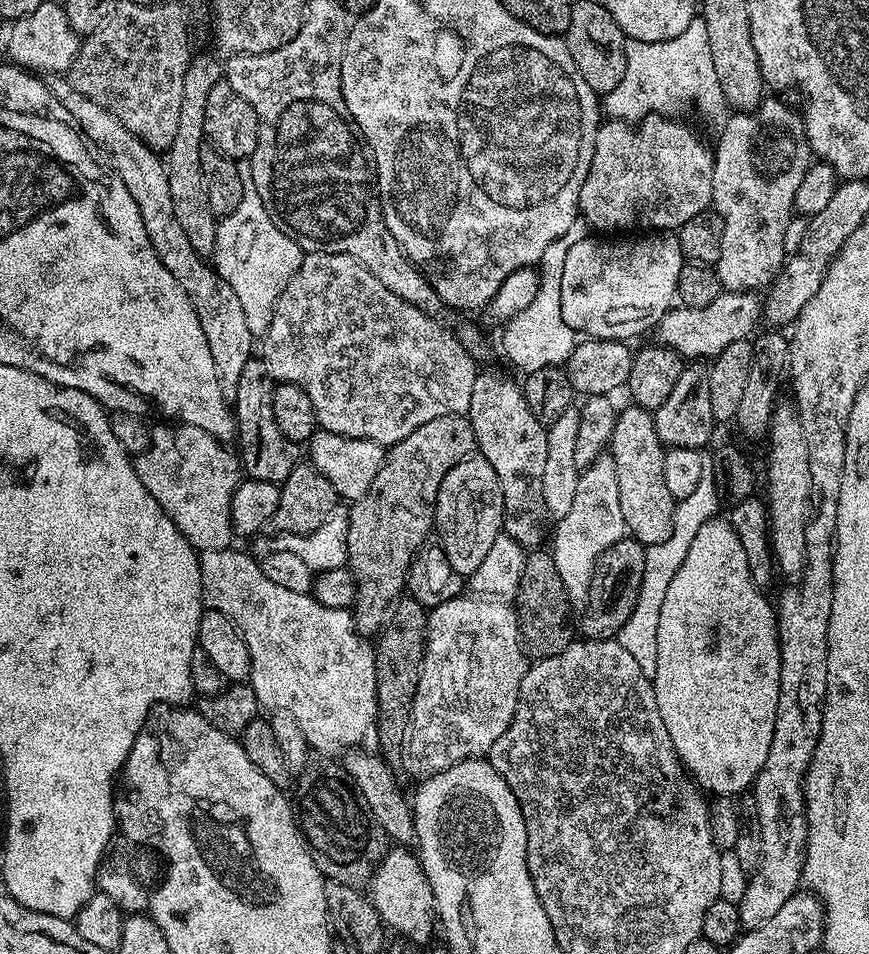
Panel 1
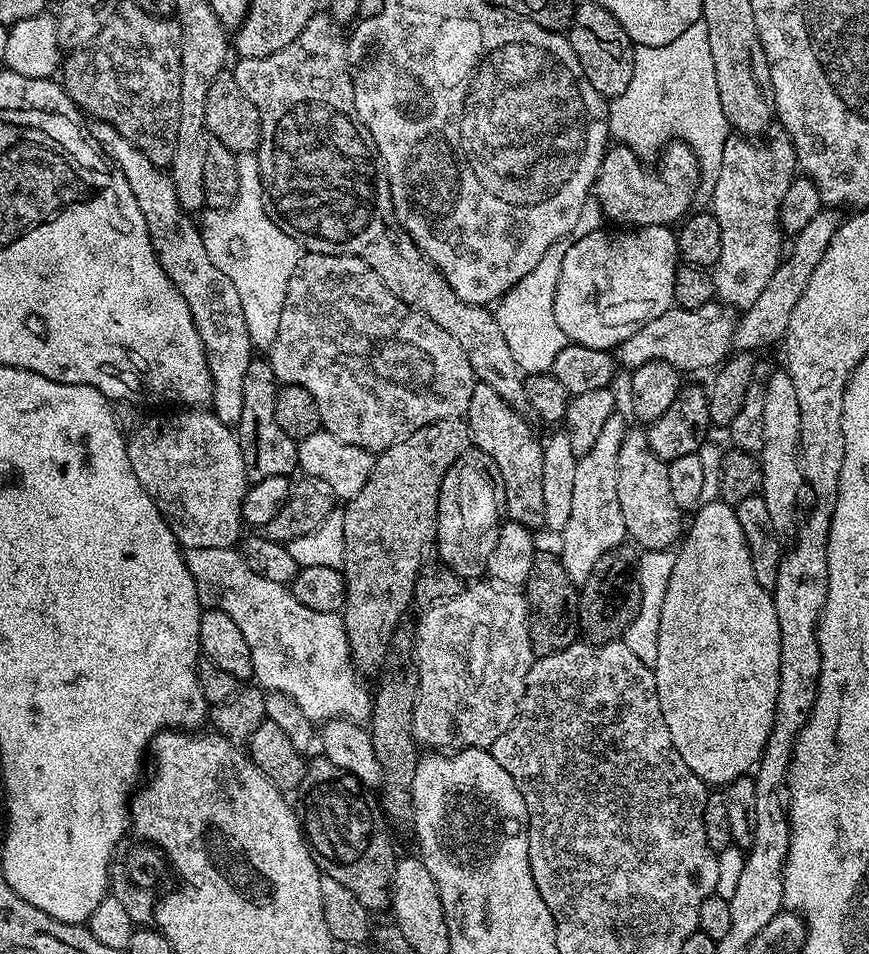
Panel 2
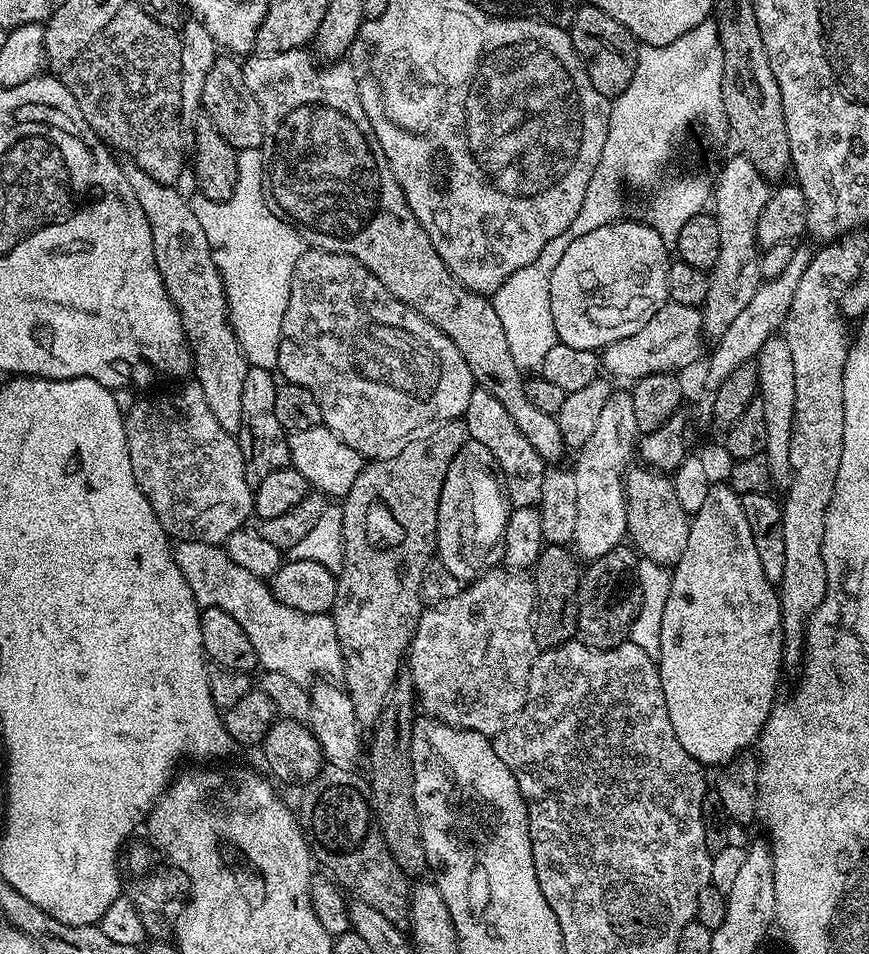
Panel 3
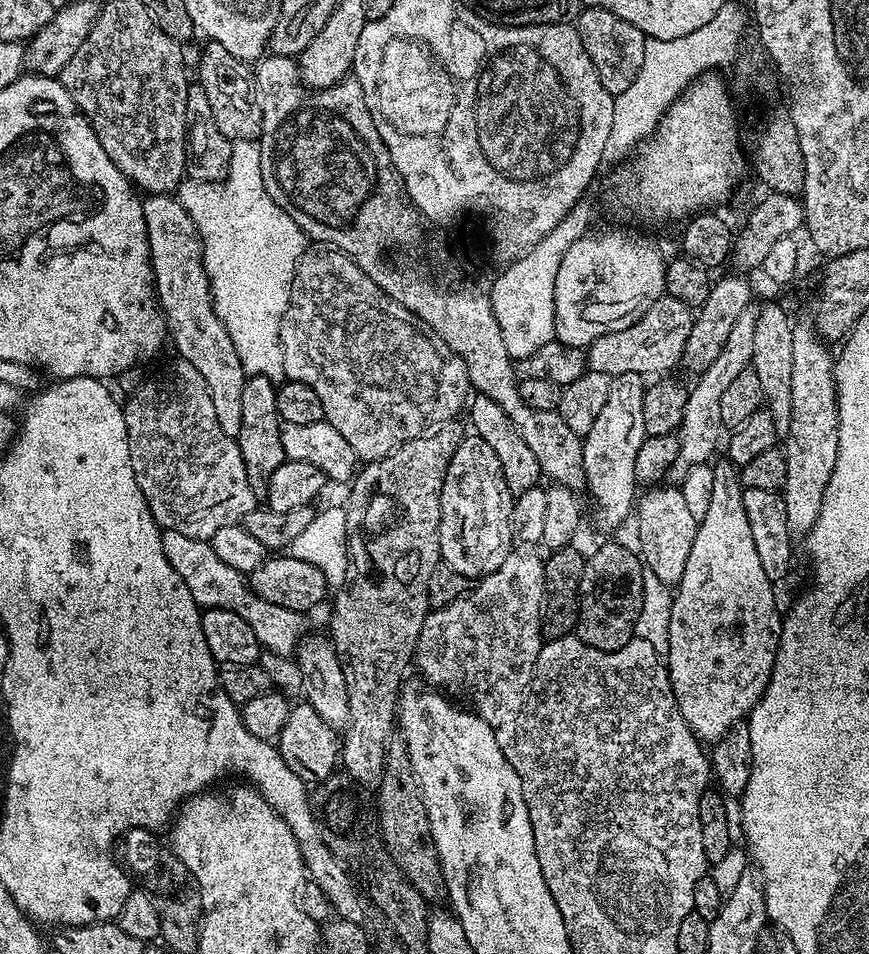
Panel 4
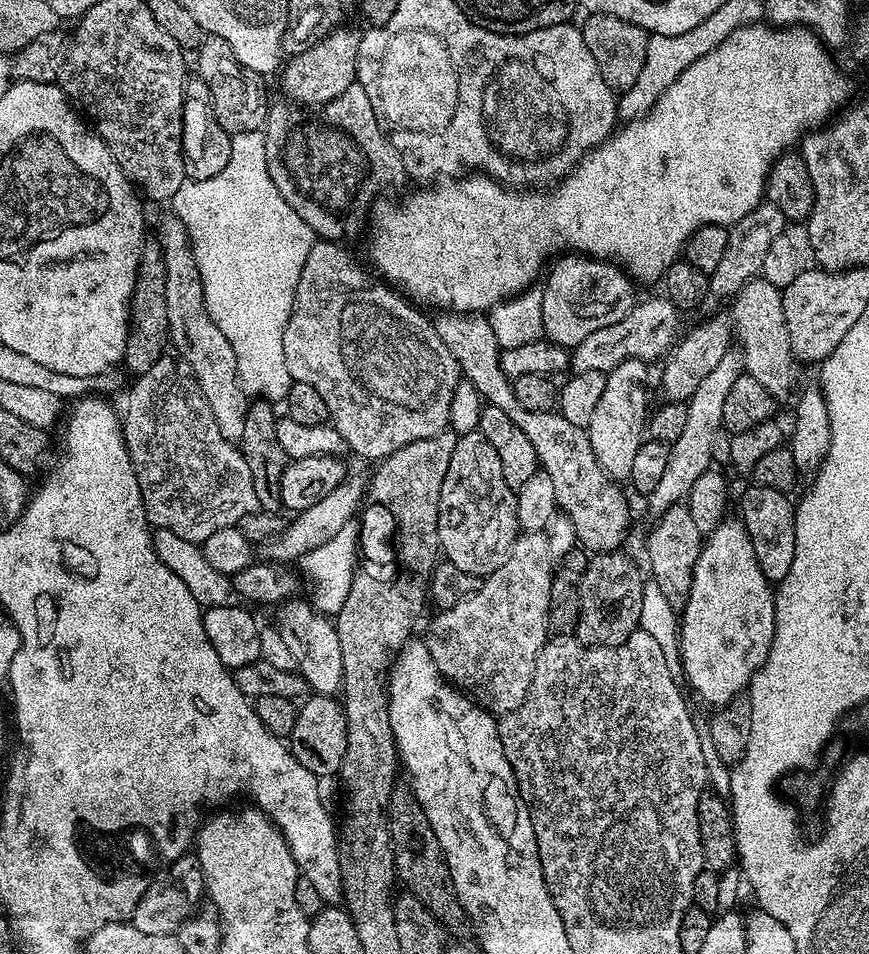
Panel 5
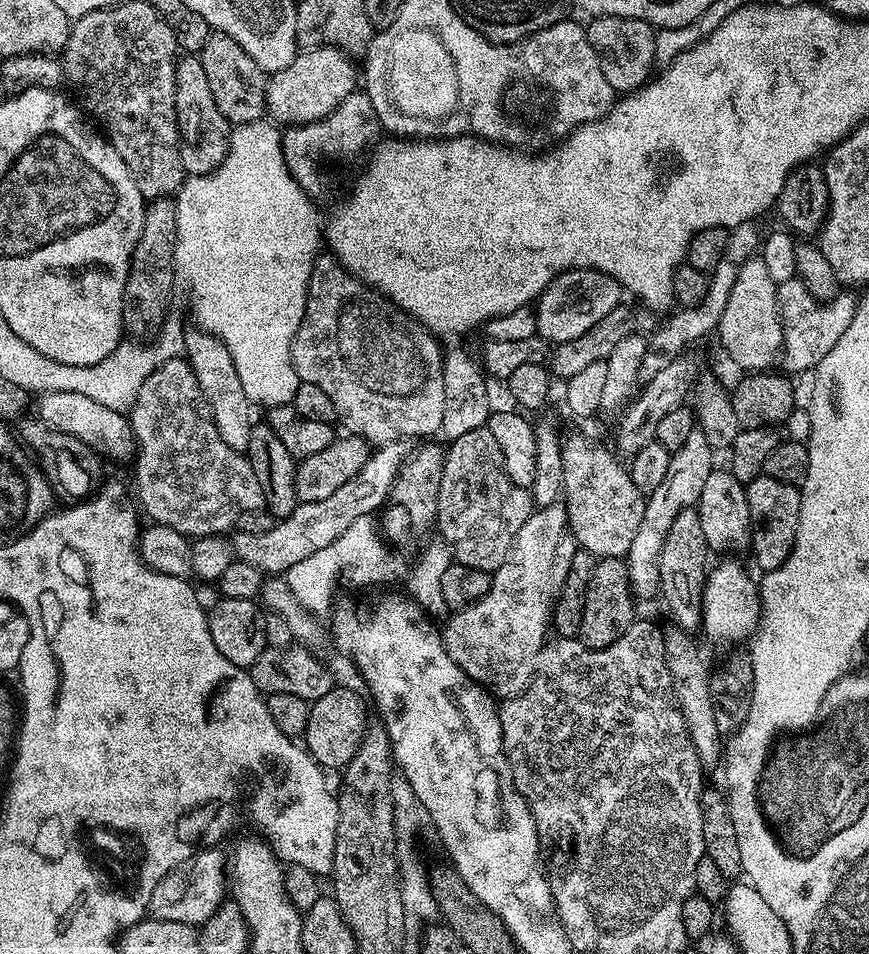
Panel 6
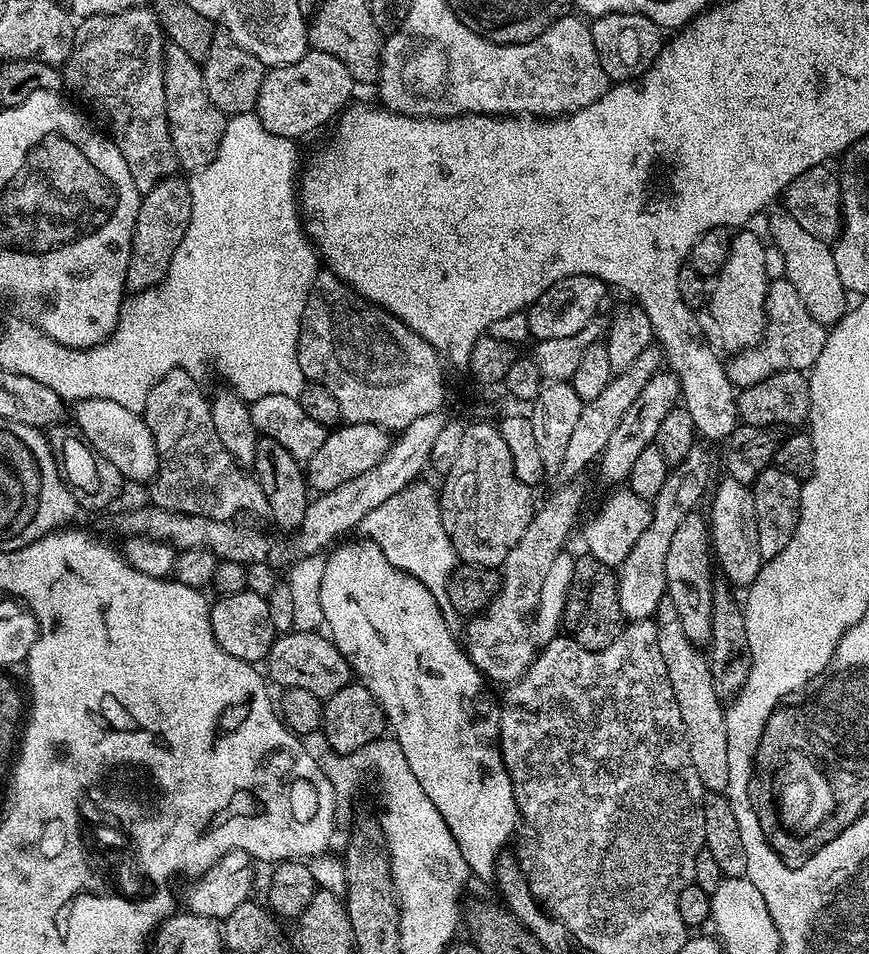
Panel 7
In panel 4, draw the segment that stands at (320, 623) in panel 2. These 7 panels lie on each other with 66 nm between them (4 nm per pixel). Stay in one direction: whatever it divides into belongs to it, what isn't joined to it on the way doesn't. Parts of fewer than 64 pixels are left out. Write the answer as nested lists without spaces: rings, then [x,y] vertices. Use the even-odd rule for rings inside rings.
[[[169,528],[161,531],[162,550],[166,553],[166,562],[174,566],[178,578],[186,582],[186,590],[194,594],[194,602],[201,609],[221,608],[234,610],[244,621],[250,622],[250,630],[254,630],[254,638],[258,638],[261,649],[265,653],[291,657],[295,653],[301,639],[300,631],[304,628],[305,617],[294,610],[286,610],[286,606],[274,606],[274,602],[266,602],[266,598],[258,598],[248,584],[245,573],[234,570],[234,566],[222,562],[218,554],[214,554],[211,543],[198,538],[186,538],[186,534],[178,534],[178,530]]]

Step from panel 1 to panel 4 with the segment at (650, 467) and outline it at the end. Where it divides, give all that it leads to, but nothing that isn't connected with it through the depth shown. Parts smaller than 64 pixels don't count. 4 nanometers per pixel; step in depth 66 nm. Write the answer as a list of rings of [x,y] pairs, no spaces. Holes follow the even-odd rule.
[[[652,486],[645,492],[648,493],[645,496],[643,493],[639,497],[634,508],[636,536],[640,539],[638,555],[647,571],[655,574],[663,584],[676,586],[686,567],[686,558],[690,555],[698,522],[694,514],[690,514],[690,509],[686,506],[686,498],[682,498],[679,487]]]

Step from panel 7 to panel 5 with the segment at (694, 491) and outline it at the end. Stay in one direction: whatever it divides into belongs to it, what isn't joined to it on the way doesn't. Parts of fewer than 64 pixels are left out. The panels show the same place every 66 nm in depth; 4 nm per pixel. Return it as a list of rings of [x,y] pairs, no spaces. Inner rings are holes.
[[[730,350],[722,354],[722,362],[718,362],[718,366],[714,366],[714,370],[706,374],[706,379],[698,386],[698,390],[694,390],[692,397],[686,401],[688,409],[682,434],[678,434],[678,438],[670,445],[670,459],[666,471],[658,481],[658,486],[654,486],[654,490],[646,496],[653,517],[659,518],[666,510],[687,501],[694,482],[698,482],[699,476],[706,474],[706,470],[713,467],[710,446],[714,434],[722,428],[724,418],[722,406],[726,406],[726,394],[730,394],[730,386],[734,386],[734,382],[738,382],[738,378],[743,375],[745,375],[743,352]]]

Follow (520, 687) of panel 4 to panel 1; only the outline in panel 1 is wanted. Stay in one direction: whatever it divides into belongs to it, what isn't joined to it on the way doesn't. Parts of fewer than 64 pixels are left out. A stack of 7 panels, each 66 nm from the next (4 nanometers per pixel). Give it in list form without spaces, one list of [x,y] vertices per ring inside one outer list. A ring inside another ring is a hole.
[[[461,594],[450,602],[442,602],[442,606],[431,609],[428,612],[428,633],[424,636],[424,657],[420,667],[418,690],[414,694],[414,706],[410,710],[408,734],[404,738],[402,768],[405,768],[410,775],[416,776],[415,778],[427,778],[463,760],[487,757],[494,742],[498,742],[498,738],[502,738],[502,734],[506,734],[506,730],[510,726],[512,716],[516,713],[516,703],[520,697],[522,678],[528,673],[529,667],[530,660],[520,638],[520,619],[516,617],[515,607],[507,599],[489,598],[479,594]]]

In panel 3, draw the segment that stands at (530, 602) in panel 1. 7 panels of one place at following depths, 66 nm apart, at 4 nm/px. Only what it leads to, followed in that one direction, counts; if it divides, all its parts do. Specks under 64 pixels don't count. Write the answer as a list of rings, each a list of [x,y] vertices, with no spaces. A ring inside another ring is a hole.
[[[545,544],[541,548],[530,569],[530,579],[536,587],[536,614],[532,629],[536,635],[537,649],[557,648],[577,635],[581,573],[582,568],[577,557],[565,545]]]

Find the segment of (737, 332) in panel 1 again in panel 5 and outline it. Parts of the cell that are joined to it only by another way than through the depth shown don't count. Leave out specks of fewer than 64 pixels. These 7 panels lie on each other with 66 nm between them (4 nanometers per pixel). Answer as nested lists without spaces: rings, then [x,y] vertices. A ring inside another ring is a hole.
[[[667,298],[660,300],[641,299],[618,322],[610,326],[602,326],[602,330],[594,330],[587,338],[582,338],[570,352],[570,368],[573,373],[586,370],[598,370],[607,373],[614,370],[627,360],[643,360],[645,362],[659,361],[672,351],[678,337],[681,335],[681,313]]]

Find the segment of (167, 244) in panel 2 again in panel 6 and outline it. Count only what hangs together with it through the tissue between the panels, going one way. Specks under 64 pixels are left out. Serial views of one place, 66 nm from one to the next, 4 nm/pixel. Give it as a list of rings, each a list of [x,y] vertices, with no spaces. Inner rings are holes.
[[[195,326],[189,328],[184,336],[183,355],[194,370],[194,378],[198,378],[198,386],[206,398],[206,406],[210,406],[214,426],[218,426],[218,434],[222,434],[222,442],[226,442],[226,446],[236,452],[247,453],[254,423],[254,406],[250,398],[246,398],[246,390],[242,390],[238,370],[234,370],[234,358],[230,358],[230,352],[217,336]]]

